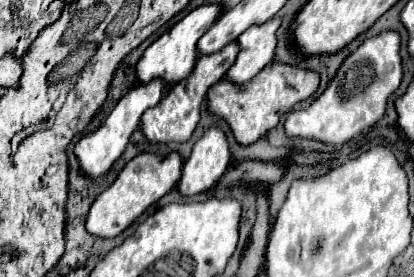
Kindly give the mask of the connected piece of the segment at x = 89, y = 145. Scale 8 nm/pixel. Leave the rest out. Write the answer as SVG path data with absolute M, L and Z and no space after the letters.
M156 78L156 80L148 82L148 84L138 84L136 88L132 88L132 90L114 106L114 110L110 112L110 116L104 120L104 124L102 124L96 132L84 136L84 138L74 146L74 152L76 152L78 160L80 160L80 166L82 166L82 170L84 170L88 176L94 176L94 178L96 178L96 176L102 176L102 174L108 172L108 168L122 156L122 152L124 152L124 148L126 148L126 144L128 144L132 132L140 126L142 114L144 114L148 108L154 108L154 106L162 100L162 94L164 94L164 82L162 82L160 78Z

